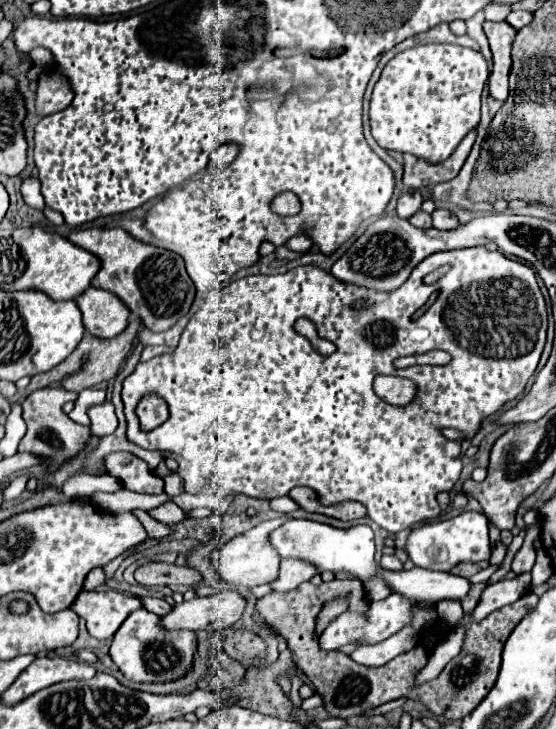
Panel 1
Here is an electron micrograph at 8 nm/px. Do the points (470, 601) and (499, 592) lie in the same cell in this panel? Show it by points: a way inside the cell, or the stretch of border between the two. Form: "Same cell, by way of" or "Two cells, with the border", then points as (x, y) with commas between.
Two cells, with the border (471, 614), (474, 611), (474, 609), (476, 609), (476, 607), (478, 606), (482, 593), (484, 592), (484, 589), (486, 589), (487, 585)

